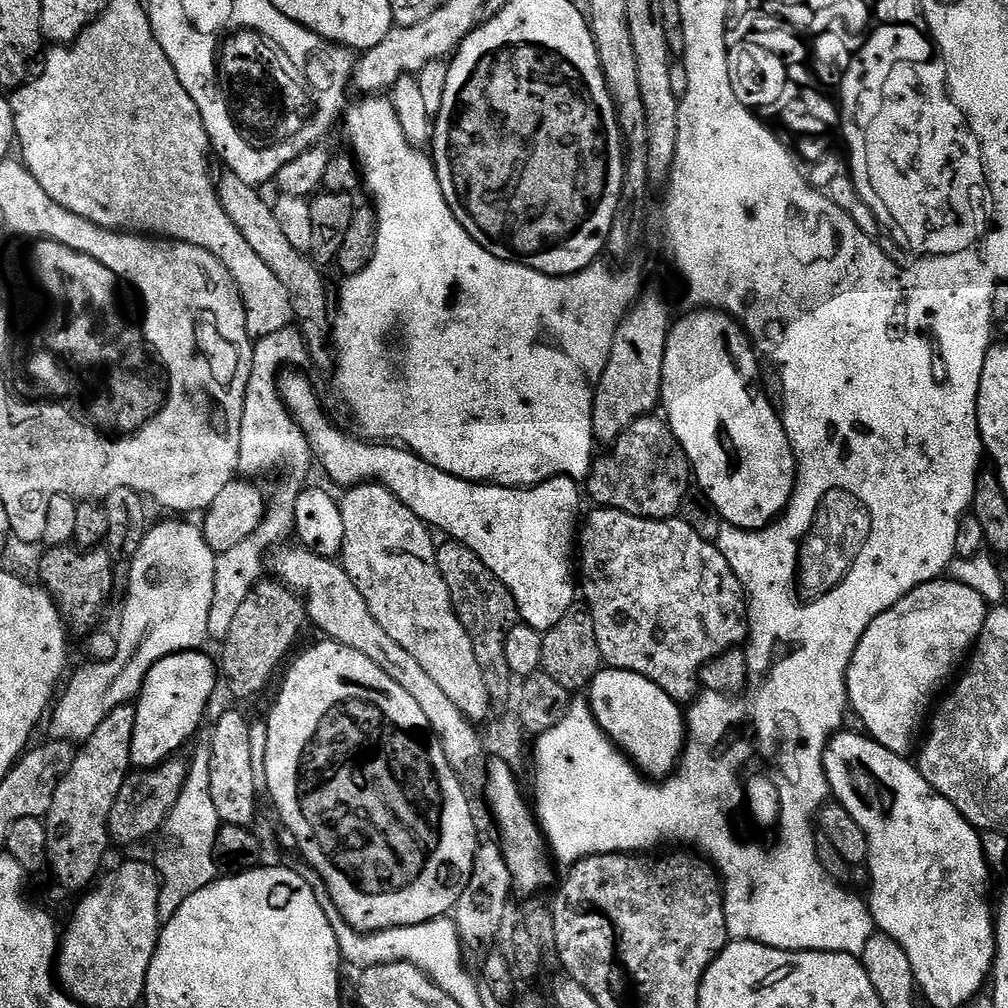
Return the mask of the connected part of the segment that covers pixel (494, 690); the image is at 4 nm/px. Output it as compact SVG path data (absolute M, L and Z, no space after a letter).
M456 540L441 543L436 549L436 561L446 586L452 589L454 610L472 639L474 654L484 671L488 693L493 701L500 702L507 698L514 683L510 666L506 666L506 634L510 634L512 627L520 620L516 599L508 587L485 566L482 558L478 558L478 554L474 554L474 550L465 544Z

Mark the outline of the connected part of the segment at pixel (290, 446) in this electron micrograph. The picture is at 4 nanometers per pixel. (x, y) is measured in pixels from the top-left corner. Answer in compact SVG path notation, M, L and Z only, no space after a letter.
M289 326L278 330L278 334L270 334L266 338L255 341L252 349L252 369L250 382L246 385L246 402L242 410L242 438L240 439L240 467L239 471L248 478L260 478L263 472L272 472L275 468L288 468L294 479L300 480L308 472L308 467L313 467L314 457L312 445L304 436L304 431L297 426L288 408L280 397L279 379L281 371L289 366L300 366L303 360L309 359L308 347L304 345L304 336L299 327Z

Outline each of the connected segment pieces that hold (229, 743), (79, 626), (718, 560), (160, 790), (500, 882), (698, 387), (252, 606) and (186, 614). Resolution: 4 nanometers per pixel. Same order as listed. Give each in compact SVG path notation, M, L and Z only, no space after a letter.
M227 710L212 724L212 753L210 754L211 798L221 821L234 826L252 828L256 820L256 784L254 754L250 746L252 724L237 710Z
M52 546L43 553L38 569L39 583L60 609L60 615L73 633L97 627L95 624L99 622L116 584L112 564L113 557L103 547L81 550L76 546Z
M597 507L596 512L588 516L588 521L583 521L582 531L578 536L578 580L582 585L582 596L586 601L588 613L594 618L594 634L598 634L598 650L600 659L609 668L626 670L634 674L642 674L654 682L670 698L674 698L681 706L691 705L696 700L701 691L700 672L714 658L721 656L723 652L728 652L732 648L743 645L748 638L748 597L742 586L742 582L730 570L730 562L720 552L719 547L713 541L698 538L690 526L679 518L669 518L667 520L648 520L644 516L631 516L625 512L619 512L613 508Z
M169 758L157 768L146 768L133 771L124 780L122 790L118 790L118 798L114 798L114 810L110 810L108 834L113 841L120 844L136 844L147 836L163 829L166 817L178 802L184 779L188 773L188 764L180 758Z
M481 843L476 850L474 870L470 870L470 882L466 882L466 890L462 890L462 898L458 898L454 909L456 929L465 949L489 947L487 944L499 934L500 927L504 924L511 896L514 896L514 889L510 866L506 866L506 858L499 843Z
M692 310L689 316L682 320L677 319L673 323L666 342L666 358L664 359L664 373L662 374L662 390L660 399L662 401L662 412L666 417L666 423L678 438L682 450L688 456L688 463L692 465L695 483L699 491L707 494L710 502L718 510L721 521L725 525L742 528L745 532L756 532L759 528L766 528L774 520L779 520L784 514L785 506L790 502L792 491L796 485L796 455L790 446L790 438L784 429L784 421L781 413L768 401L766 393L760 389L756 379L760 376L760 364L758 353L752 347L752 341L748 339L748 333L732 319L731 316L720 310Z
M271 583L254 585L250 594L246 594L246 602L238 606L234 622L230 622L230 630L223 637L222 676L240 702L258 695L271 682L276 667L285 663L284 655L291 650L292 643L299 638L300 631L306 625L303 599L283 584Z
M184 518L168 519L172 520L149 527L135 556L131 557L128 597L120 616L116 656L113 660L93 663L93 668L78 669L72 681L70 676L63 685L51 713L57 737L69 742L89 740L110 710L119 704L131 704L139 697L146 674L158 661L175 652L205 647L204 639L210 636L210 606L214 606L217 553L206 546L203 527L195 528Z

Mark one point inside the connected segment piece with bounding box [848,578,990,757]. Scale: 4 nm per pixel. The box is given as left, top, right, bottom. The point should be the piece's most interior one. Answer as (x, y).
(909, 652)

